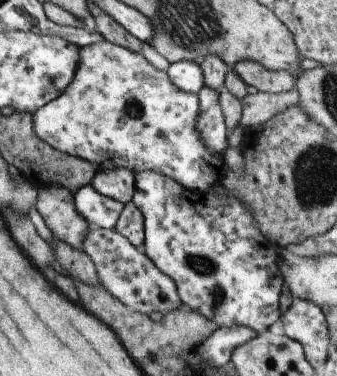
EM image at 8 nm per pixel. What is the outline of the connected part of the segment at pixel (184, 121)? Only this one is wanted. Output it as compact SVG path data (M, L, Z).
M109 41L79 47L79 60L71 82L63 92L33 113L33 132L39 140L55 150L76 156L98 169L126 168L129 172L155 171L183 188L203 191L217 187L225 176L223 156L215 156L203 148L197 130L197 94L177 90L165 71L154 68L140 52L133 52Z

